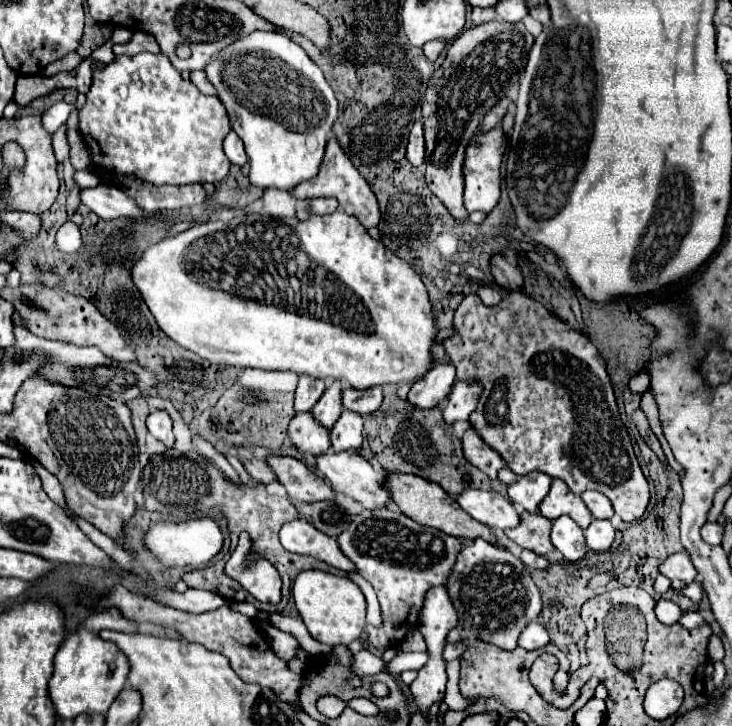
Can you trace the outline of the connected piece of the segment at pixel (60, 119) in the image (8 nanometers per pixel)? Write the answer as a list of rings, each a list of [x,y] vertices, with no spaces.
[[[58,101],[54,103],[44,115],[42,115],[42,127],[48,131],[48,133],[54,133],[60,125],[66,123],[70,111],[74,109],[72,103],[66,103],[66,101]]]

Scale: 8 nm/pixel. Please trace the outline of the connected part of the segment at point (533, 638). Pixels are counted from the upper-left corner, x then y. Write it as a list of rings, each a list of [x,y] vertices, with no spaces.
[[[532,621],[530,625],[526,625],[524,629],[526,629],[526,631],[522,631],[520,637],[518,637],[518,639],[520,639],[520,641],[518,641],[520,647],[532,651],[532,649],[542,649],[544,645],[550,643],[546,629],[544,629],[542,625],[538,625],[536,621]]]

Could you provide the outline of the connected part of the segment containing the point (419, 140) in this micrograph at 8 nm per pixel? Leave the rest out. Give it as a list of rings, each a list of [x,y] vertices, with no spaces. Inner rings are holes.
[[[414,123],[412,131],[410,131],[410,141],[408,141],[408,161],[414,165],[414,167],[420,167],[426,159],[426,147],[424,147],[424,131],[422,131],[422,123]]]

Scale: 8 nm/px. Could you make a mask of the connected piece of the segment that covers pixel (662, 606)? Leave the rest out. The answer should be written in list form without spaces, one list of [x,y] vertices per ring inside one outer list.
[[[660,599],[658,605],[656,605],[656,615],[658,615],[664,623],[670,623],[670,617],[682,617],[684,611],[682,611],[674,601]]]

